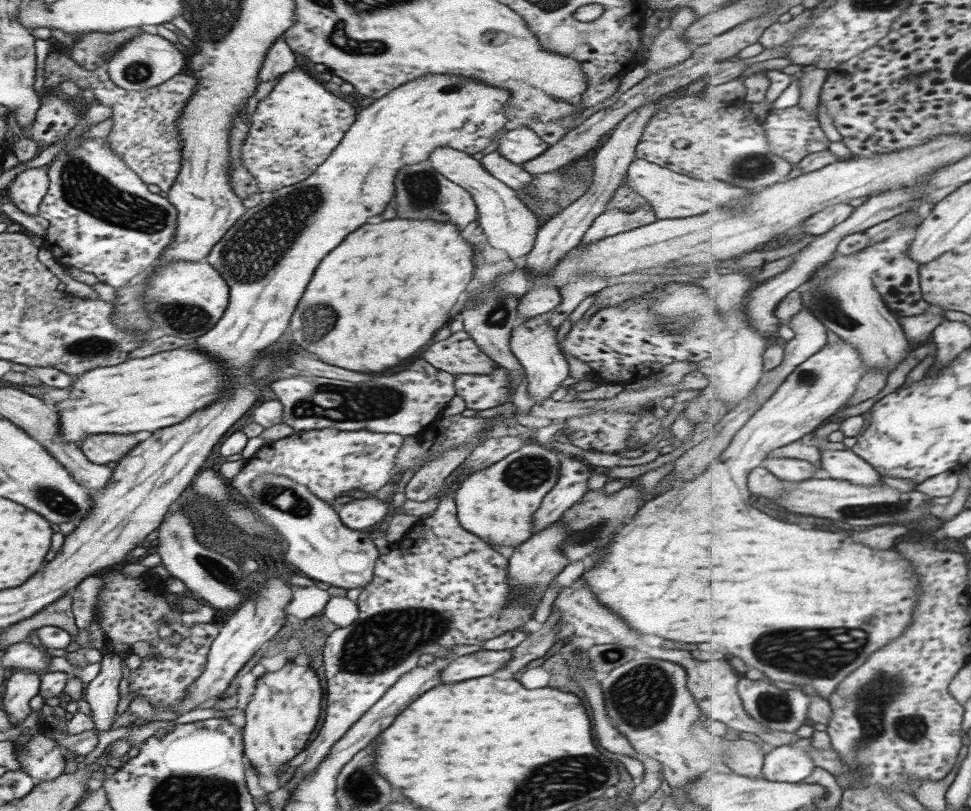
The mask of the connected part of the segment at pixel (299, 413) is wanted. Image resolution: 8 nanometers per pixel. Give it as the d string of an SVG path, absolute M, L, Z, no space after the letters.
M413 360L401 372L373 374L373 382L355 384L317 376L293 376L275 380L271 390L277 401L283 404L281 422L294 431L334 428L414 437L439 416L448 401L456 395L453 382L452 374L435 370L425 360Z

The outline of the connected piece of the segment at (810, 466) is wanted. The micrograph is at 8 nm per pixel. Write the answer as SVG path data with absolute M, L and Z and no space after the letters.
M767 457L766 469L775 477L785 482L802 482L815 478L817 465L808 460L798 458L770 458Z

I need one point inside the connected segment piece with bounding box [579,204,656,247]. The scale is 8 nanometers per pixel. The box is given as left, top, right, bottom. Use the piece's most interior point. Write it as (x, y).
(609, 222)

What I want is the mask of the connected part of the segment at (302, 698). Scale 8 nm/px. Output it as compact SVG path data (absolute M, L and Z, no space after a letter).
M293 660L284 662L275 672L265 671L256 677L253 692L243 710L242 751L257 776L276 774L285 778L285 762L306 748L321 712L323 690L318 680L311 666L301 666Z

